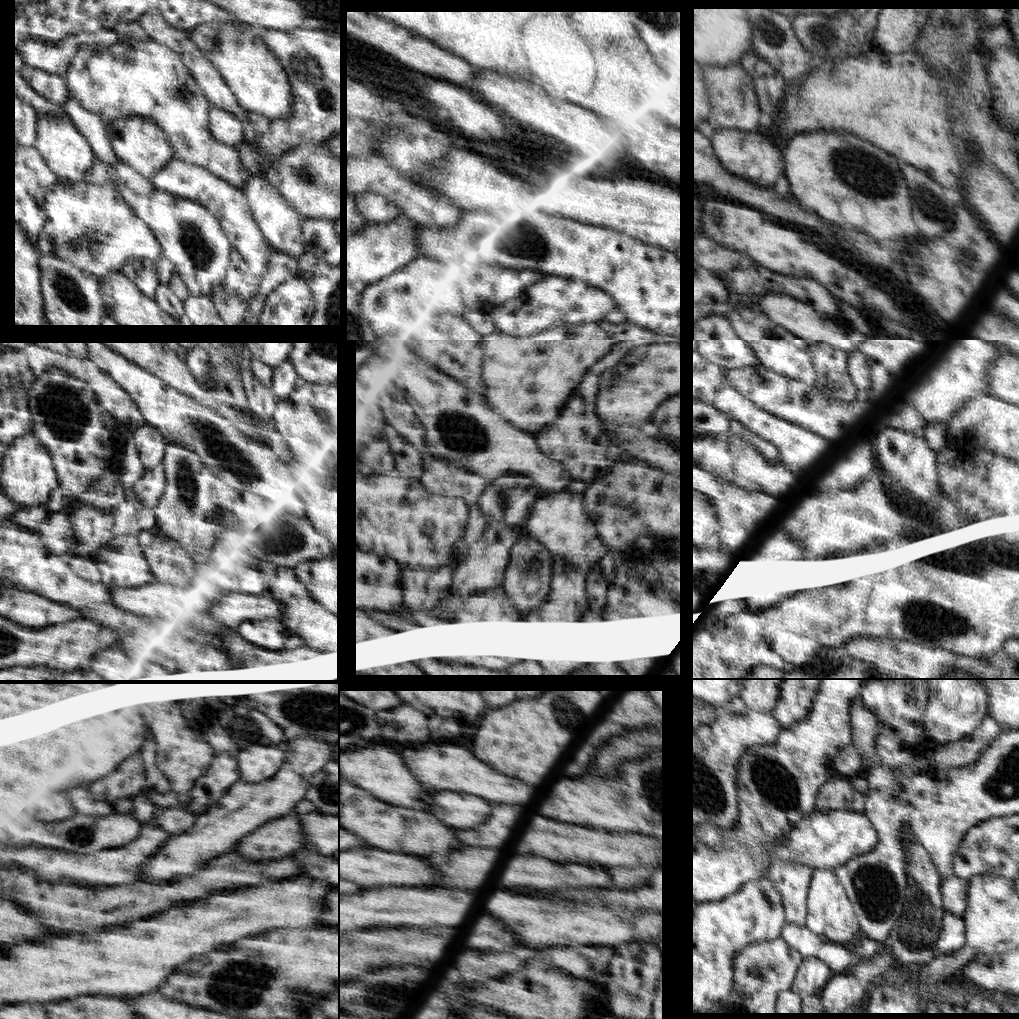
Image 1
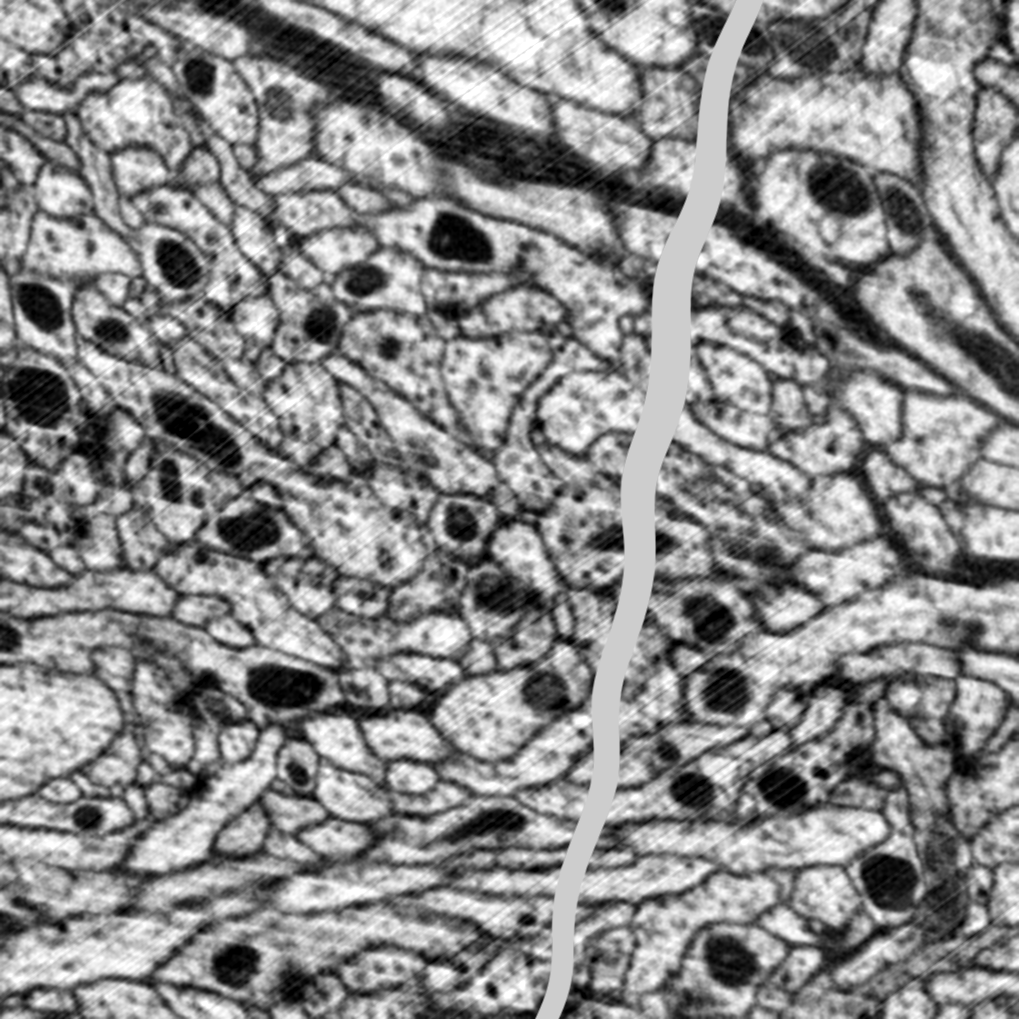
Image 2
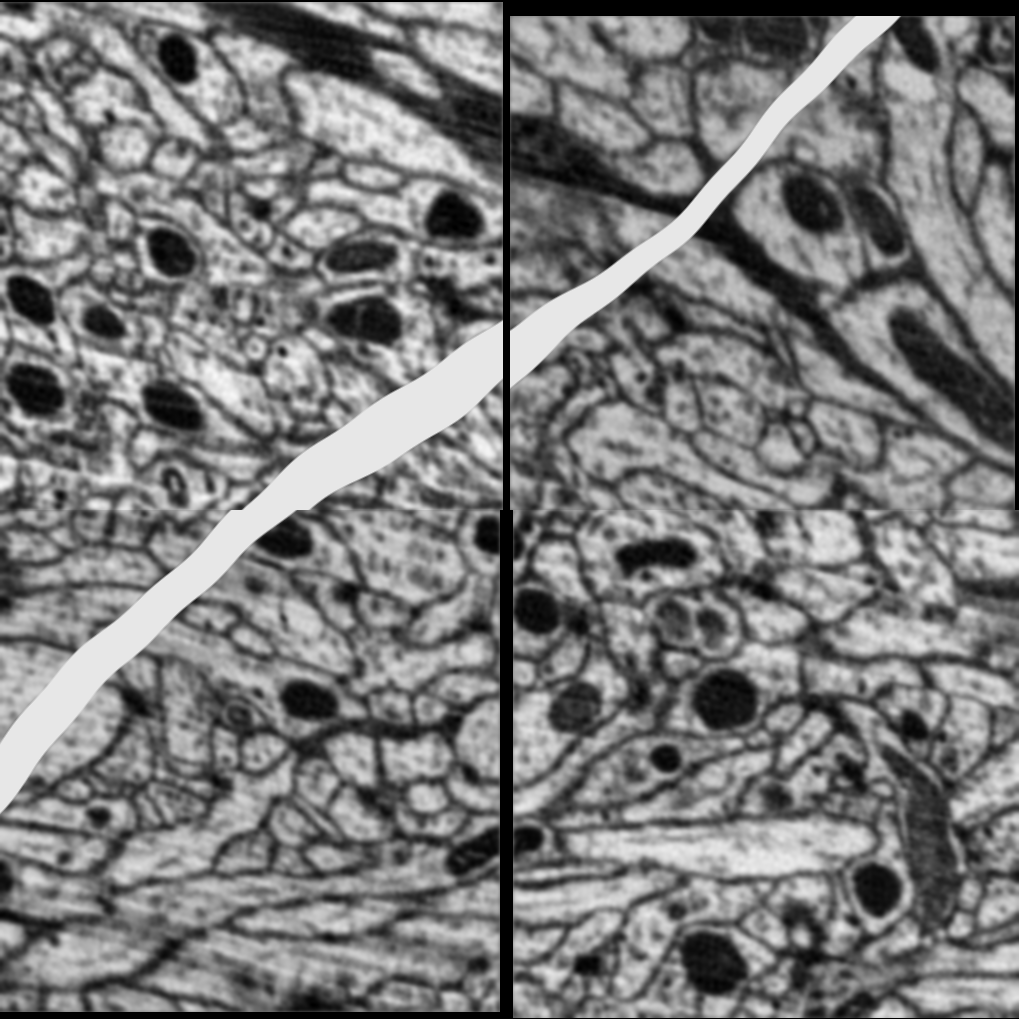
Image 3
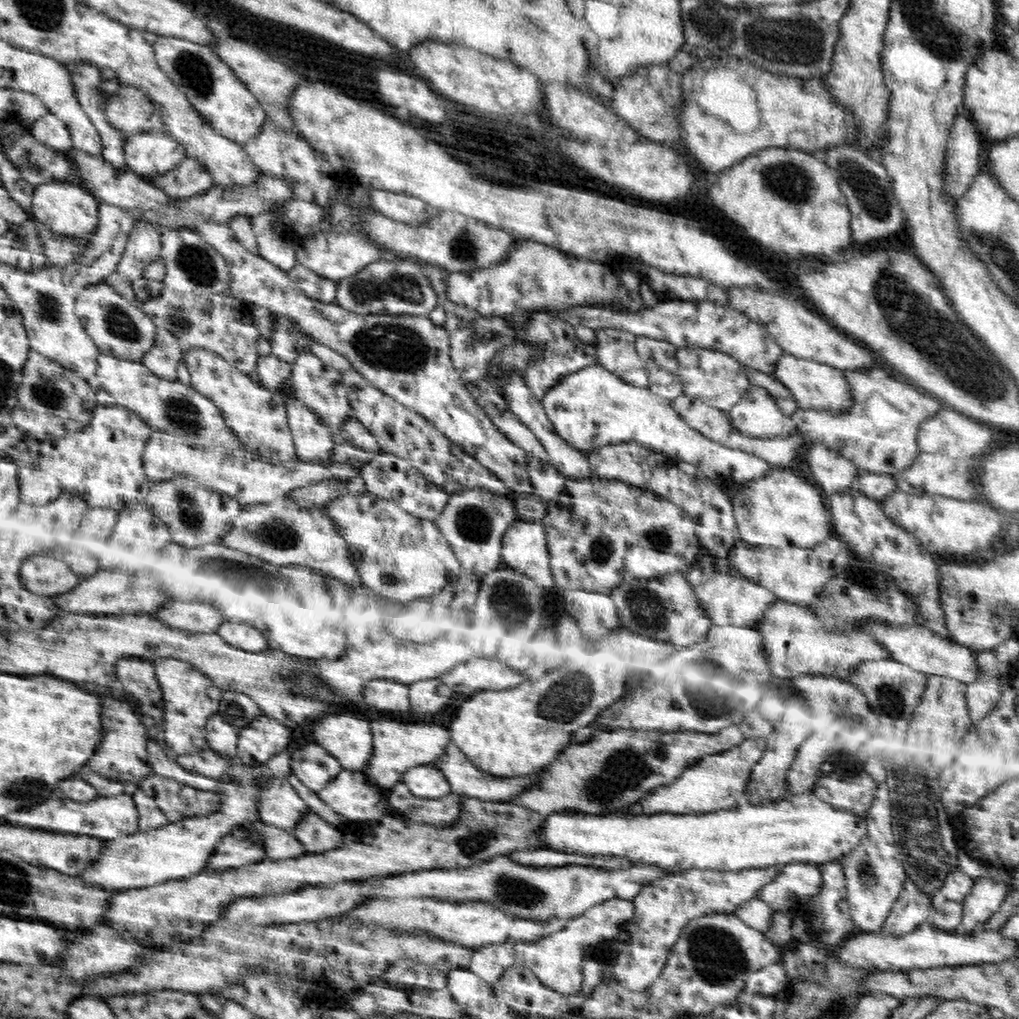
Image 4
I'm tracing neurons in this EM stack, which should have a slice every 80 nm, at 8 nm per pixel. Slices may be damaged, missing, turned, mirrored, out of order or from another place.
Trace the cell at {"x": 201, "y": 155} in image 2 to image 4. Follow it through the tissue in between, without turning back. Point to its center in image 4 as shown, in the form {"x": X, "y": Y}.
{"x": 191, "y": 179}

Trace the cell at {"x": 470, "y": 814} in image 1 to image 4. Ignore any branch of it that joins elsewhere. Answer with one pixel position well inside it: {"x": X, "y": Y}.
{"x": 427, "y": 781}

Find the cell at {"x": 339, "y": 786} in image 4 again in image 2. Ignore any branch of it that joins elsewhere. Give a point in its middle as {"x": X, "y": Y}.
{"x": 347, "y": 795}

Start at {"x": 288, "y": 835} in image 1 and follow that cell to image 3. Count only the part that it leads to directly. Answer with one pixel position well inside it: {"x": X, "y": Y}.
{"x": 252, "y": 854}

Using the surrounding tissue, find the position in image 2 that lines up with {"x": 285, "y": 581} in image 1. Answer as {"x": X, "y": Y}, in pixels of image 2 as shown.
{"x": 250, "y": 576}

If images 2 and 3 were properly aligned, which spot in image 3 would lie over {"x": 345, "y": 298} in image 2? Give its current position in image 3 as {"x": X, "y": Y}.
{"x": 336, "y": 273}

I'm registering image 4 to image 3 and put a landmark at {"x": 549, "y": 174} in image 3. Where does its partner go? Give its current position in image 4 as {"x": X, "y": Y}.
{"x": 550, "y": 181}

